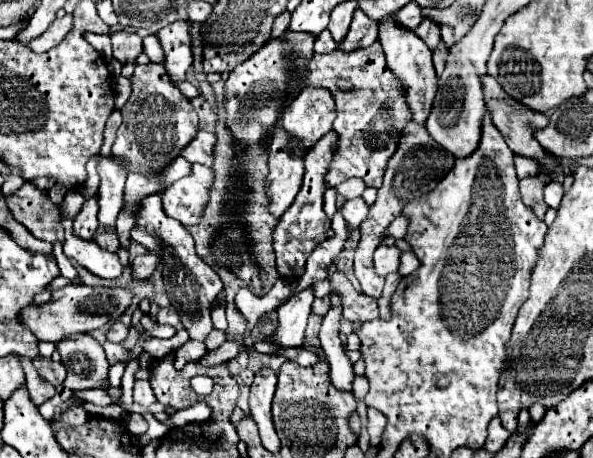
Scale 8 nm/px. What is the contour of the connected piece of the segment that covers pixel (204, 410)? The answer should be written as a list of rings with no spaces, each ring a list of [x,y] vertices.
[[[197,403],[170,415],[170,418],[163,421],[163,423],[178,428],[187,423],[207,421],[210,418],[211,413],[211,409],[207,404]]]

